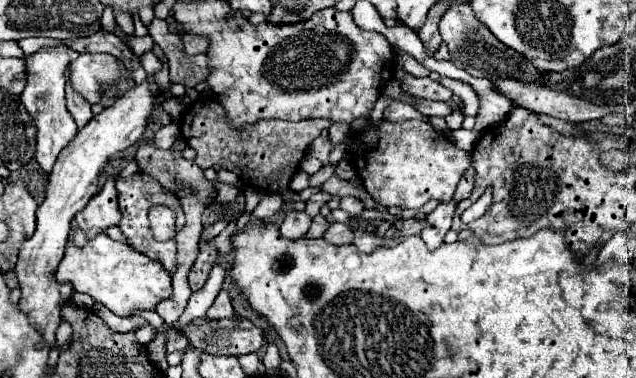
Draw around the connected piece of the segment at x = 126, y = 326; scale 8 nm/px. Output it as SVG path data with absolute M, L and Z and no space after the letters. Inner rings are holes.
M98 302L94 304L94 312L96 312L112 330L116 330L116 332L136 332L138 328L150 324L148 320L144 320L144 318L140 318L140 316L120 318L120 316L116 316L114 312L110 312L108 308L104 308L104 306L98 304Z

